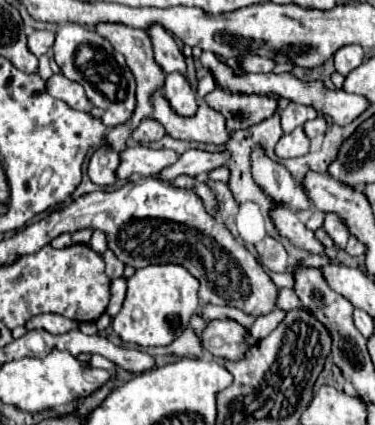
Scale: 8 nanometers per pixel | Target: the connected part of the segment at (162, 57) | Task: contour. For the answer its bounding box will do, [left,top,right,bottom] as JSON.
[146,24,186,74]

